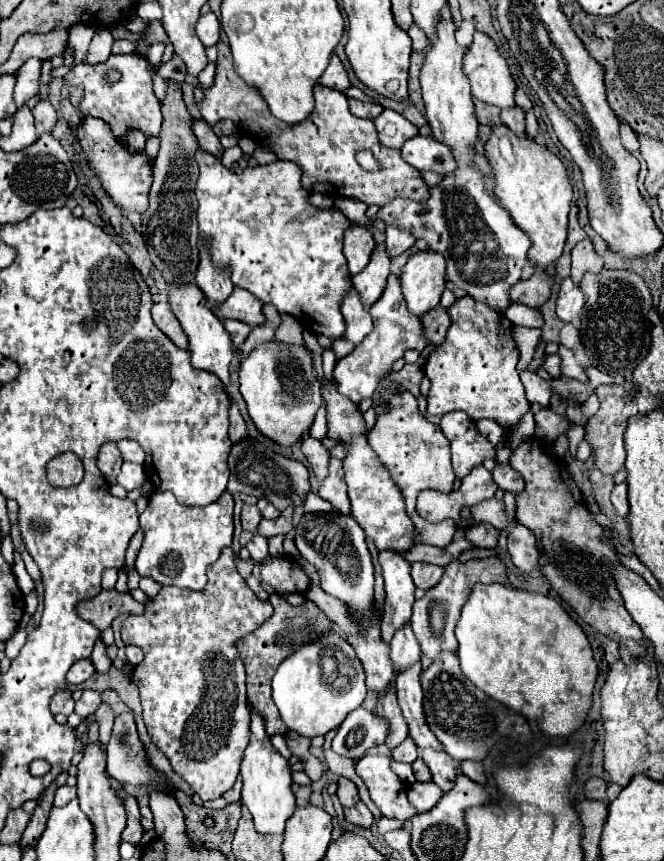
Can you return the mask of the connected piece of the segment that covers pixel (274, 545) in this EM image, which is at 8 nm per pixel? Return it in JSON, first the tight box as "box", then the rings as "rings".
{"box":[262,535,285,563],"rings":[[[277,535],[268,538],[269,555],[262,563],[268,562],[271,558],[275,556],[284,555],[284,550],[283,550],[284,538],[285,538],[284,535]]]}

